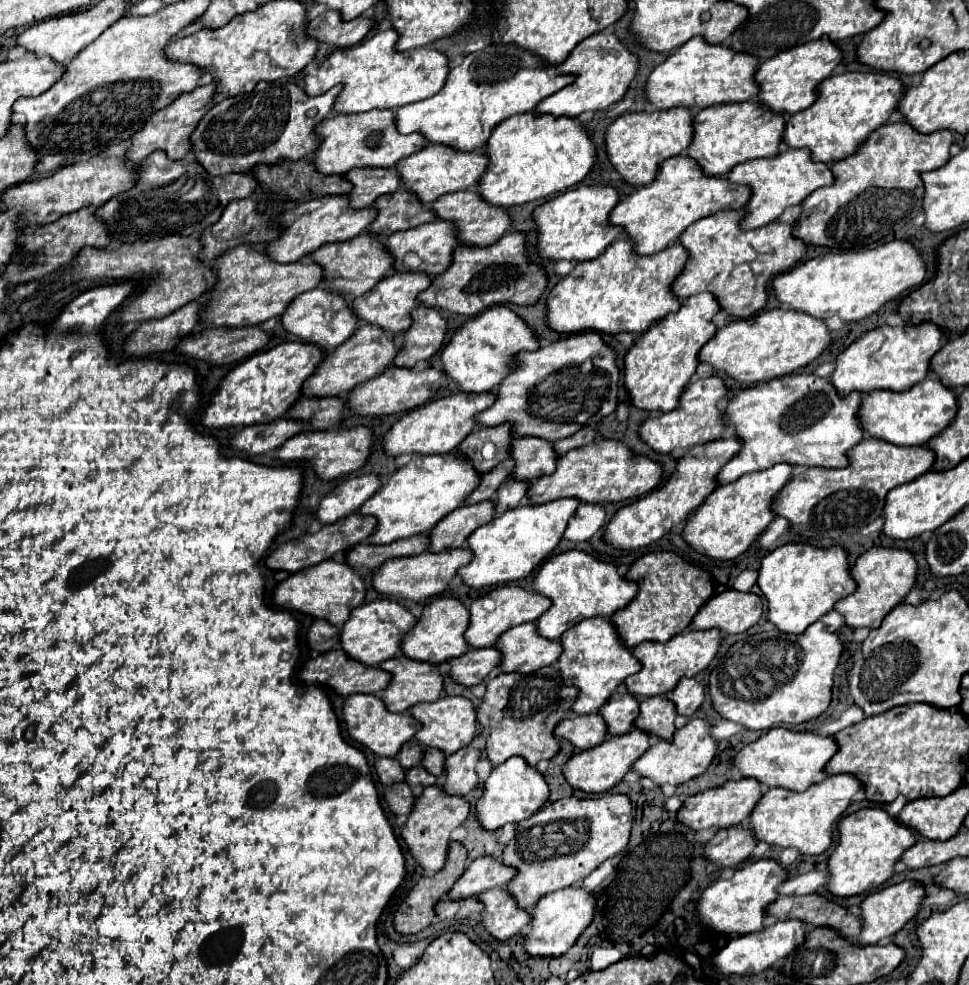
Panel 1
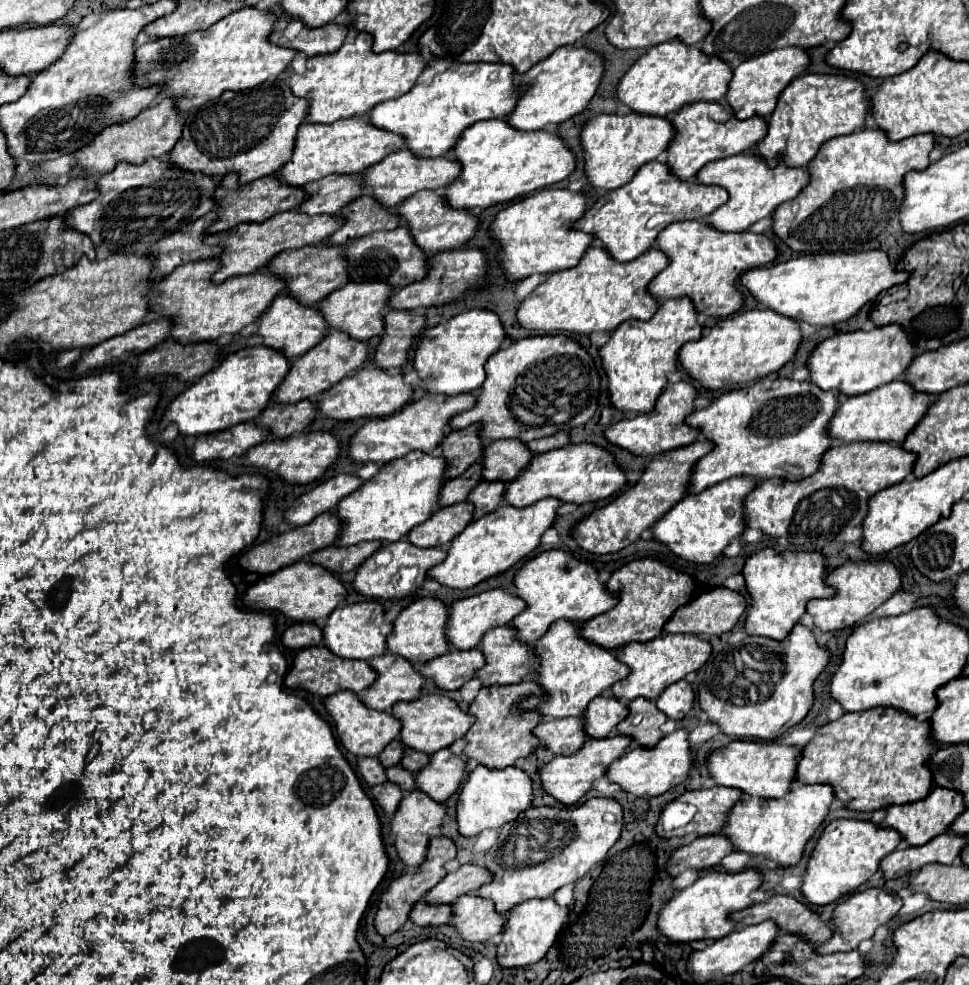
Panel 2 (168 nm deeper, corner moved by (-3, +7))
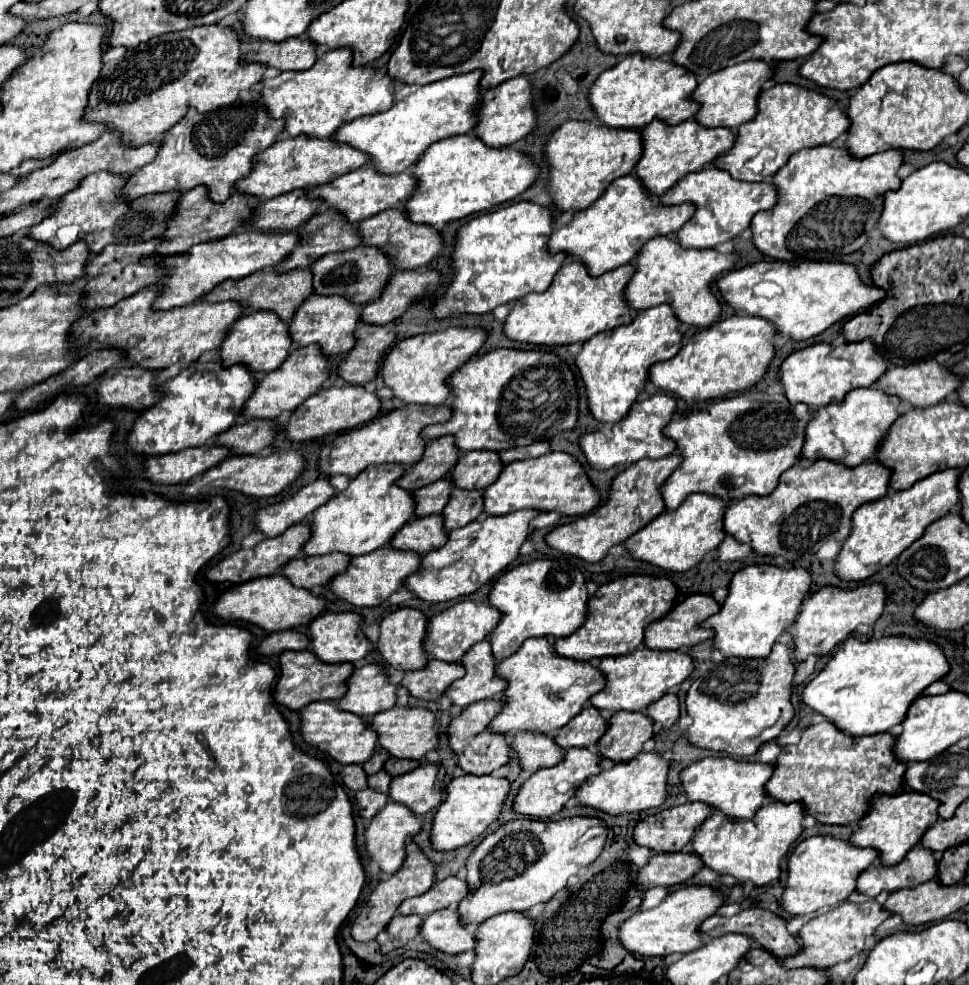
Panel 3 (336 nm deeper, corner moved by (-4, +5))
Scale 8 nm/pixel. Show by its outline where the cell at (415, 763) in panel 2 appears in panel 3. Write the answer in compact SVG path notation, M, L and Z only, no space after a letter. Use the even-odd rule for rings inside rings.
M387 759L387 763L383 763L383 769L385 769L391 777L409 773L409 771L415 769L415 767L419 767L419 761L411 761L411 759Z

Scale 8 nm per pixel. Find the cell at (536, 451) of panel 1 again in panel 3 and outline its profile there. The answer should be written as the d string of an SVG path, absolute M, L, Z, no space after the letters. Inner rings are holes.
M469 451L463 453L455 467L449 471L449 479L459 489L485 489L501 473L503 463L495 451Z

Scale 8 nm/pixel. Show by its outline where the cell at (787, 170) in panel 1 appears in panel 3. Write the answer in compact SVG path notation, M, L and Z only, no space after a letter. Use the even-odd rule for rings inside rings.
M705 167L697 173L689 173L679 179L663 197L661 205L683 205L693 203L693 217L677 231L677 243L685 249L713 249L719 243L725 243L749 227L755 213L771 209L775 205L777 191L771 183L743 183L733 179L727 171Z

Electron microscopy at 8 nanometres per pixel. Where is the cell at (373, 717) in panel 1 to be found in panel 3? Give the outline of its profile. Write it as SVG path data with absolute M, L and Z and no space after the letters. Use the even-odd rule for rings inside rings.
M327 701L311 703L301 709L299 719L301 719L299 733L301 733L303 741L309 747L315 747L321 753L329 755L337 763L343 763L343 765L365 763L375 749L377 735L367 727L367 723L353 713L345 713L345 711L337 709L337 705L333 705L333 703L327 703Z

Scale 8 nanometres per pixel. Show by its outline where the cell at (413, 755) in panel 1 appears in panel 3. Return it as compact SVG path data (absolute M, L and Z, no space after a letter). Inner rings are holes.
M375 749L375 753L363 763L363 771L367 773L367 775L371 775L371 773L377 773L381 767L383 767L383 763L389 759L389 755L383 751L383 749Z

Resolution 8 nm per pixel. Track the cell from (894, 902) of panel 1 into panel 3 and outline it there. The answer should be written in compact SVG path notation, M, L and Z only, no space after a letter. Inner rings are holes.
M869 899L865 903L841 903L829 909L827 913L817 915L807 925L803 925L803 929L797 933L801 949L799 953L785 957L783 967L785 969L797 969L797 967L829 969L841 961L849 961L851 957L863 951L867 937L871 937L887 917L889 917L887 911L875 899Z

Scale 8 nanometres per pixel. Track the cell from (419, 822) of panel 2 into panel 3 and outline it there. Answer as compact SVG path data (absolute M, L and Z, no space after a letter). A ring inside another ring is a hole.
M387 803L365 829L365 849L383 873L395 873L405 859L405 843L421 829L417 819L405 805Z

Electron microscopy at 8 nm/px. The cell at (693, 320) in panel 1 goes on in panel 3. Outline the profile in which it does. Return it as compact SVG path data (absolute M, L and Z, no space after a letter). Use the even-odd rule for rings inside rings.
M659 305L639 311L631 323L597 333L583 343L583 349L575 357L575 365L585 383L589 411L597 421L617 423L629 413L631 405L647 383L649 367L679 353L683 335L677 331L677 325L679 321L673 315L671 307Z

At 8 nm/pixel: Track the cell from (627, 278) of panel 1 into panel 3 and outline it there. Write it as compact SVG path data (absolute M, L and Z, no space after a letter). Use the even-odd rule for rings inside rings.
M565 261L555 273L549 289L545 293L529 293L519 301L511 303L509 317L503 321L503 333L511 341L553 347L569 343L585 343L595 333L615 329L623 323L629 323L631 309L625 305L623 291L633 273L631 265L607 271L599 277L591 277L579 261Z

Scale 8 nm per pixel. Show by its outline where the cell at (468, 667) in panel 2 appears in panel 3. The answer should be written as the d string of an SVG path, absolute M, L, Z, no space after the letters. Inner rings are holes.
M429 659L427 665L419 671L405 673L401 687L409 691L409 695L419 699L437 701L445 693L445 689L459 677L463 677L463 667L459 663L445 663L437 659Z

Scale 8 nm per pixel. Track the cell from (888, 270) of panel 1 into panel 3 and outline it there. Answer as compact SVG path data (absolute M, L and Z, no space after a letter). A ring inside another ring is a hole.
M761 261L725 273L715 281L715 287L735 311L745 311L747 315L767 319L773 323L777 335L791 337L793 341L815 337L833 323L875 305L885 295L883 289L863 285L853 265L831 261Z

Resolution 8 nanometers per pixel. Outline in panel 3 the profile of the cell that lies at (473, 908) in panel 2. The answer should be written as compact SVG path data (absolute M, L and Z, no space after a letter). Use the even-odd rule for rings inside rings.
M453 907L423 917L419 933L435 951L447 955L457 955L475 947L473 931L459 923L459 915Z

